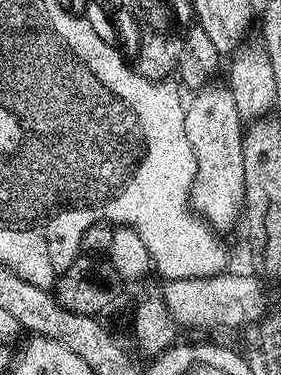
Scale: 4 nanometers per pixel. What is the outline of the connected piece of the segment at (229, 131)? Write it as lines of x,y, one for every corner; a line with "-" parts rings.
227,84
208,85
200,89
192,97
189,105
185,104
182,109
182,120
184,123
184,135
186,143
192,152
194,168
192,170
192,183
188,190
187,200
195,216
208,222
213,230
221,231
233,224
237,219
238,206
241,200
242,171
240,170
240,154
238,152
238,129
236,121
238,114
232,104
232,93

